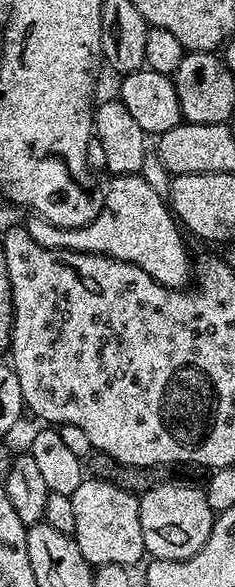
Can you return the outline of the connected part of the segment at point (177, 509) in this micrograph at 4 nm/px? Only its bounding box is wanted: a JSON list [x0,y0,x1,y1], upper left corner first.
[138,482,216,562]

